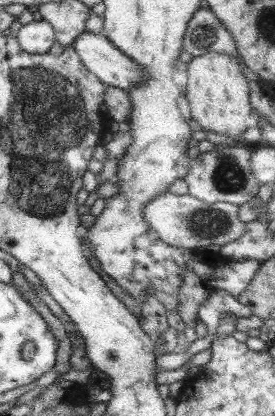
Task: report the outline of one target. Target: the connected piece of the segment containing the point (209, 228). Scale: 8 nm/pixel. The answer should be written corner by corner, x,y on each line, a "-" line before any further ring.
167,191
160,193
156,199
150,199
148,203
144,203
142,218
150,226
150,229
154,231
154,236
160,242
182,250
203,249
208,245
214,245
219,249
222,246
228,245
230,241
240,239
244,231
246,231
246,224
238,221
236,206
223,202
204,204
202,201
196,200
190,195
172,195
172,193
168,193

